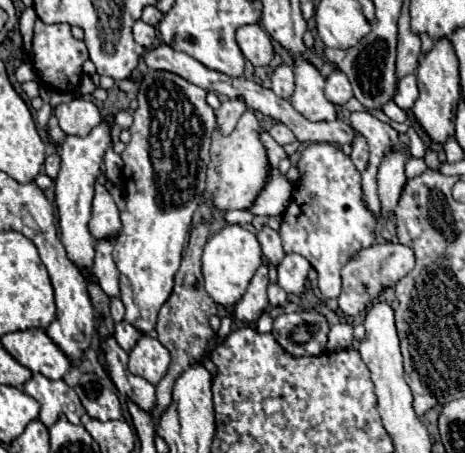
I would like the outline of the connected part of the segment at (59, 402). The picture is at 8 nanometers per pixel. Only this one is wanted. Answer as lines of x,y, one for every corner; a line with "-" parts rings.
34,374
26,384
24,392
40,404
40,420
50,428
60,414
64,414
72,424
80,424
86,412
80,404
78,394
64,380
50,380
42,374

